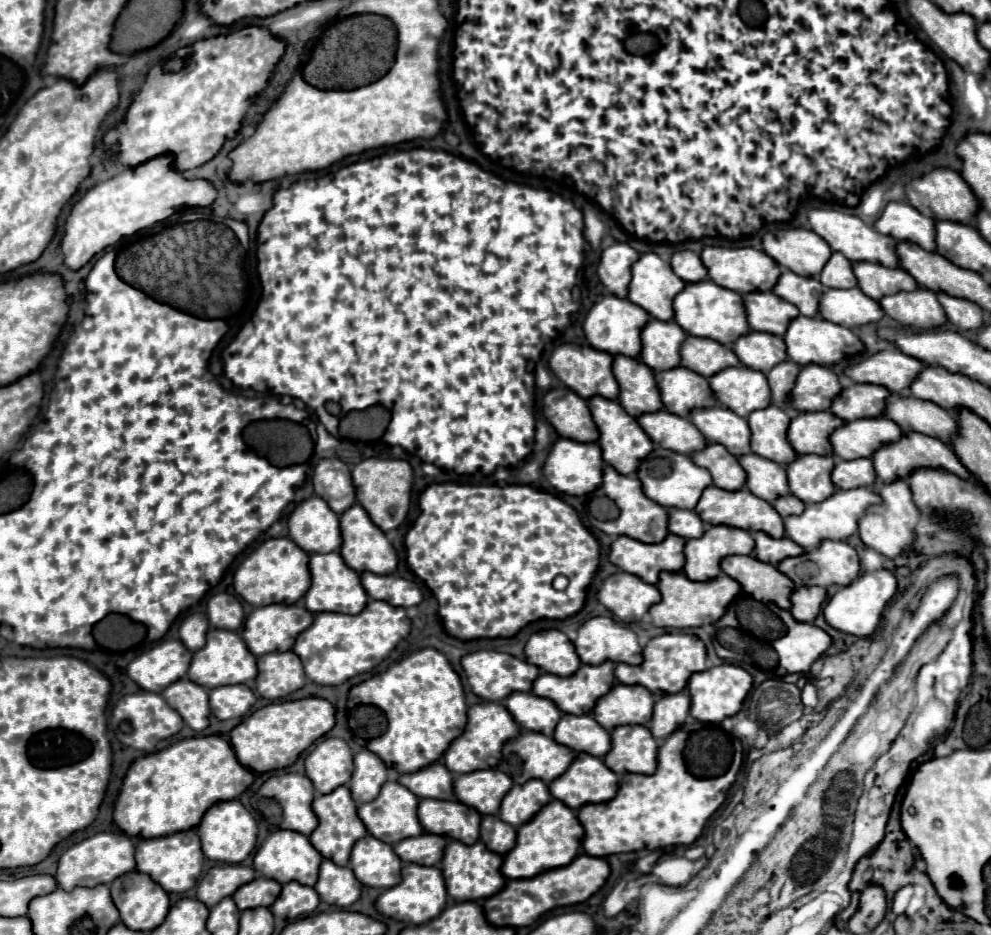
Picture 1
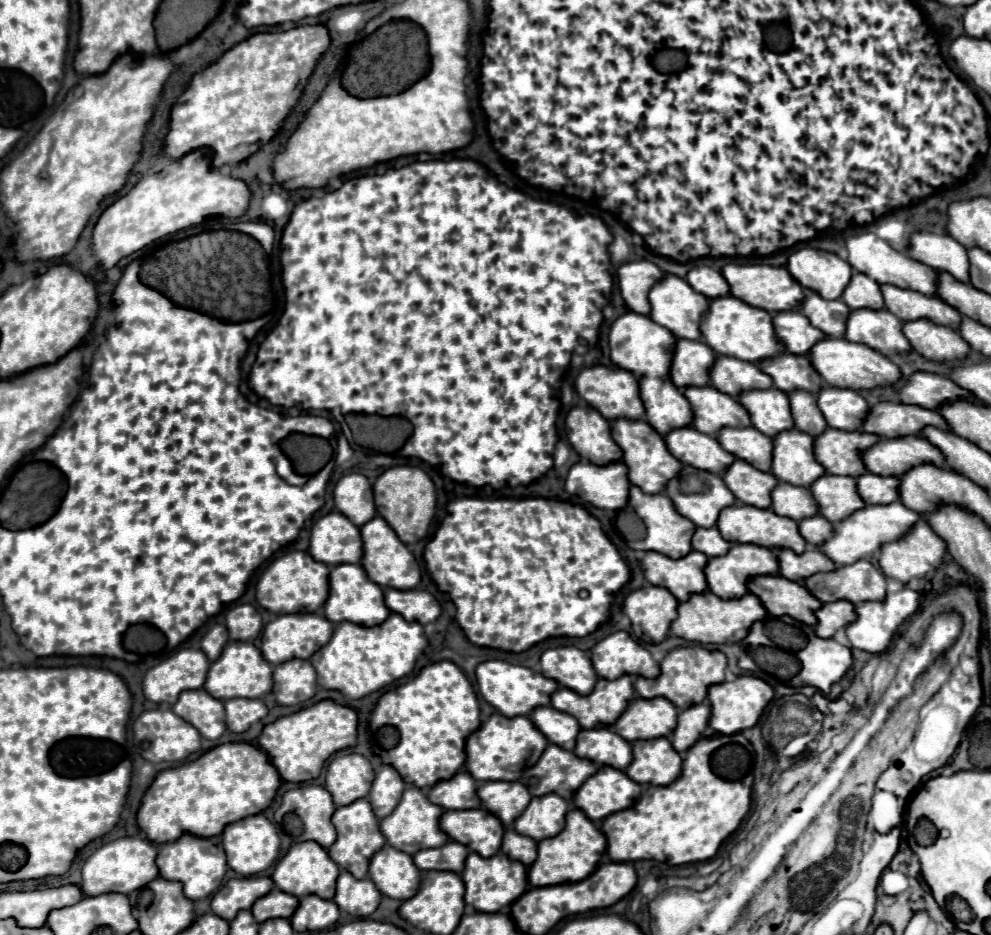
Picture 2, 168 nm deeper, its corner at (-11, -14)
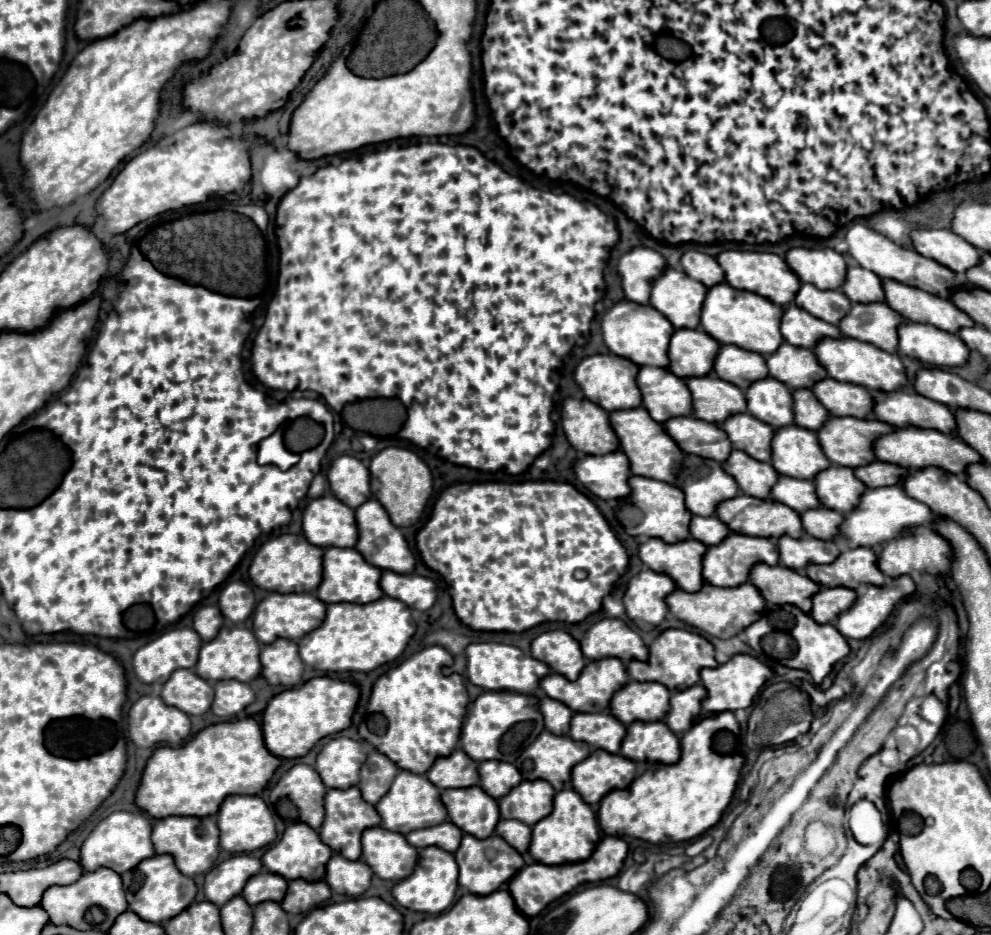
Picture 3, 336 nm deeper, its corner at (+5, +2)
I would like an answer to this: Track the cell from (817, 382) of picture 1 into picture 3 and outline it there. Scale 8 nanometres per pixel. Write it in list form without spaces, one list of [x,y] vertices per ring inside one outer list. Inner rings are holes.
[[[824,378],[812,388],[812,392],[832,416],[868,418],[868,412],[872,412],[872,396],[864,386]]]

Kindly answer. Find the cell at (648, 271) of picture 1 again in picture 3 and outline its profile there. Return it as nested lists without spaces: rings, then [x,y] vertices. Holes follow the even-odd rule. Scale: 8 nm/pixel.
[[[668,268],[660,278],[654,280],[650,304],[660,310],[674,328],[698,328],[700,304],[704,304],[704,284],[692,280],[684,272]]]

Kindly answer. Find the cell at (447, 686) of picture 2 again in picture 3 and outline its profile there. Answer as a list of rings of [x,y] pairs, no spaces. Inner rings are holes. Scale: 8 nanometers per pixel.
[[[428,646],[382,674],[372,686],[368,710],[382,712],[388,718],[388,730],[384,735],[375,735],[367,731],[366,724],[361,724],[358,728],[361,739],[374,744],[398,768],[414,774],[426,774],[436,758],[450,756],[460,740],[460,728],[468,706],[468,692],[462,676],[456,672],[446,676],[442,672],[444,666],[452,666],[452,662],[454,658],[448,650],[442,646]]]

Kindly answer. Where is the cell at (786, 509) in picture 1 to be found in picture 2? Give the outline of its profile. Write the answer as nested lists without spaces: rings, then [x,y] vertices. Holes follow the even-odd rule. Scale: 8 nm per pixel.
[[[820,514],[800,520],[798,530],[800,530],[802,538],[814,546],[822,544],[824,540],[828,540],[828,536],[832,536],[832,524],[828,520],[824,520],[824,516],[820,516]]]

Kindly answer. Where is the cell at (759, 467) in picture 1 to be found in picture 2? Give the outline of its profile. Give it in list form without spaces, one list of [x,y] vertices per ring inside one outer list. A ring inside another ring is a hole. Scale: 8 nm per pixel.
[[[778,482],[772,490],[772,512],[778,516],[788,516],[796,522],[818,514],[818,506],[812,500],[812,494],[804,486],[794,486],[788,482]]]

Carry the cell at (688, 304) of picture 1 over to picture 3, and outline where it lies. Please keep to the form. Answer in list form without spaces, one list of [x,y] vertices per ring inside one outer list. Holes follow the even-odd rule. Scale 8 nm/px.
[[[722,282],[708,290],[700,324],[704,332],[708,332],[720,344],[734,344],[744,350],[768,356],[768,352],[776,352],[776,348],[780,348],[780,344],[784,342],[784,336],[780,332],[782,314],[782,306],[772,304],[770,300],[764,300],[762,296],[756,296],[752,292],[736,290],[728,282]]]

